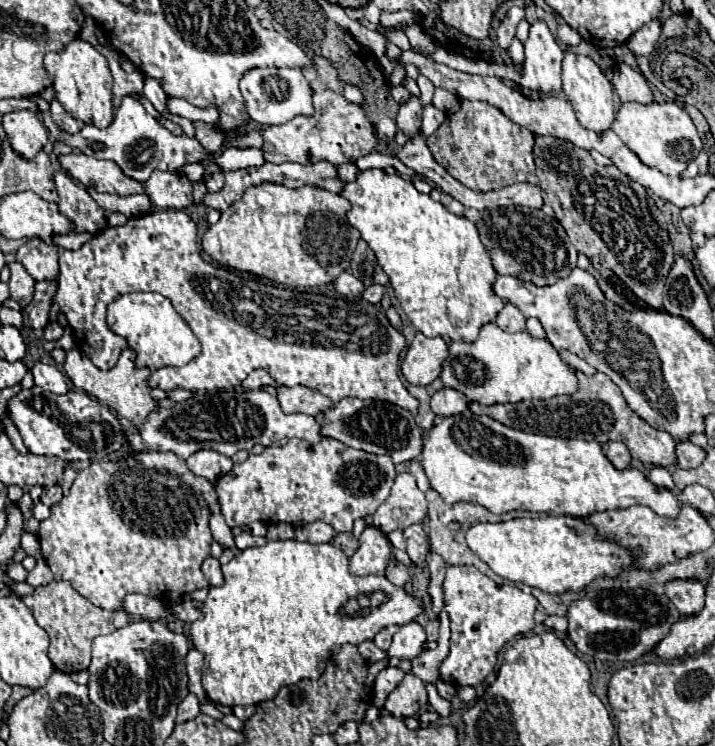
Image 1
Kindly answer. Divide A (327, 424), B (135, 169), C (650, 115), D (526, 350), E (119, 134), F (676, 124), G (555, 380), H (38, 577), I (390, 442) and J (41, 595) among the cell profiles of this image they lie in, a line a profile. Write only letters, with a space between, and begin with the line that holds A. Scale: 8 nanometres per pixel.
A I
B E
C F
D G
H
J

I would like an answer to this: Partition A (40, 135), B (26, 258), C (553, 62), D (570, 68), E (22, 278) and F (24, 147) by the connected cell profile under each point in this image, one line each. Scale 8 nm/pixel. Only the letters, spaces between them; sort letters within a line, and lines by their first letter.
A F
B
C
D
E

